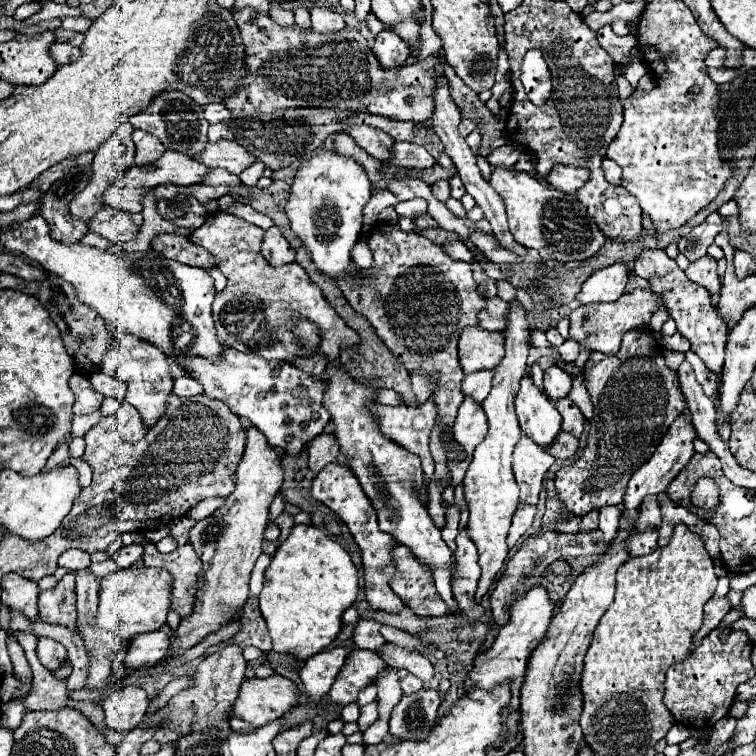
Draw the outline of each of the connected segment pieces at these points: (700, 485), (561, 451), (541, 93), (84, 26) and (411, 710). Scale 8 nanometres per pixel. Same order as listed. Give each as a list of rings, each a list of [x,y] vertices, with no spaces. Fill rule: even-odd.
[[[698,478],[692,492],[690,492],[690,500],[694,506],[702,508],[702,510],[710,510],[714,506],[718,506],[718,486],[712,478]]]
[[[560,432],[558,434],[558,440],[554,442],[554,448],[548,452],[554,456],[554,458],[560,458],[560,460],[568,460],[568,458],[574,458],[574,454],[578,452],[578,440],[566,432]]]
[[[538,50],[526,52],[520,78],[524,82],[530,102],[544,104],[552,92],[552,78],[550,78],[550,70],[546,68],[546,62],[542,58],[542,52],[538,52]]]
[[[78,16],[78,18],[64,18],[62,20],[62,28],[66,30],[74,30],[74,32],[80,32],[80,34],[86,34],[92,26],[92,20],[86,18],[86,16]]]
[[[426,686],[414,694],[402,694],[390,716],[390,734],[404,740],[420,740],[434,726],[440,706],[440,692]]]

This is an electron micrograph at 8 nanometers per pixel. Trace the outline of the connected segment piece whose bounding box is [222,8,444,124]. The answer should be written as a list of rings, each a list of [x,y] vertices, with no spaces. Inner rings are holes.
[[[254,8],[232,10],[244,42],[244,66],[248,74],[222,104],[232,112],[274,112],[282,108],[332,108],[368,112],[400,122],[430,120],[436,74],[444,74],[438,56],[428,56],[402,68],[382,68],[368,40],[352,26],[318,34],[312,28],[282,28],[268,14]]]

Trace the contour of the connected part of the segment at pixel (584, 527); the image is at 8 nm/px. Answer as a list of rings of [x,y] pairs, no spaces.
[[[598,510],[580,518],[580,532],[588,532],[588,530],[594,530],[594,528],[598,528]]]

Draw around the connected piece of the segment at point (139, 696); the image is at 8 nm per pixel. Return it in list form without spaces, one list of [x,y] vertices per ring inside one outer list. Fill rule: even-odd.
[[[122,688],[108,696],[108,700],[104,702],[108,726],[124,734],[144,720],[146,708],[148,696],[142,688]]]

